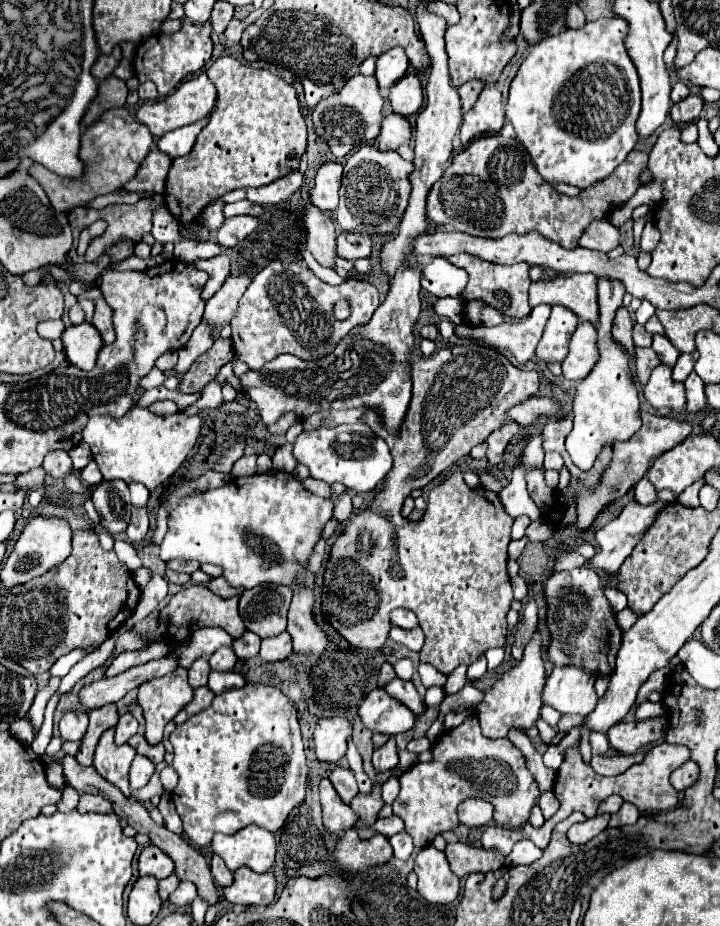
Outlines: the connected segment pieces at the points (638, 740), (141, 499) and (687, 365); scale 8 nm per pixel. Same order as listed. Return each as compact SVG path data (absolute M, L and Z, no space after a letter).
M655 716L647 720L637 720L637 722L619 722L613 728L609 728L609 744L617 752L623 754L635 754L637 750L645 748L647 744L661 740L667 730L667 718L665 716Z
M129 484L133 508L147 508L149 502L149 490L143 484Z
M691 352L691 354L681 354L675 368L673 368L673 378L677 382L683 382L691 372L693 372L693 364L697 360L697 352Z

